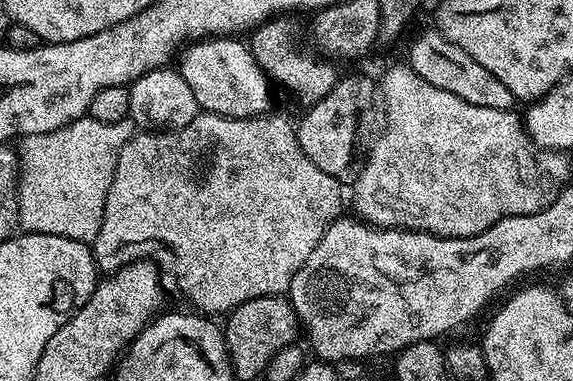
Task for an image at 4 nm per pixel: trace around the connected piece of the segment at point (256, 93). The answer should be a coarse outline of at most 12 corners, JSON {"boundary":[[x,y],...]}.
{"boundary":[[235,36],[182,47],[200,111],[257,118],[272,83]]}

